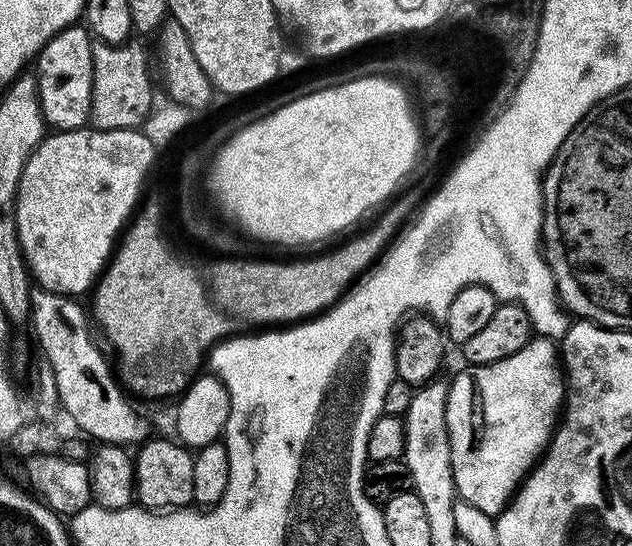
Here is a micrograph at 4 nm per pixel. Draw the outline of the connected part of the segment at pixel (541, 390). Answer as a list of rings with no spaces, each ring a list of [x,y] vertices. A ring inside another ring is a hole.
[[[532,337],[524,347],[517,349],[517,353],[513,353],[513,357],[505,357],[501,361],[490,363],[489,365],[481,365],[480,367],[467,365],[462,369],[464,371],[455,380],[450,380],[447,389],[447,436],[451,446],[451,468],[453,469],[455,490],[458,498],[469,501],[477,509],[481,509],[481,513],[498,517],[505,510],[508,503],[511,502],[515,492],[519,490],[520,483],[527,478],[531,468],[539,462],[541,456],[546,452],[547,445],[550,443],[552,434],[557,426],[561,408],[565,403],[565,376],[561,370],[561,355],[552,340],[546,337]]]

